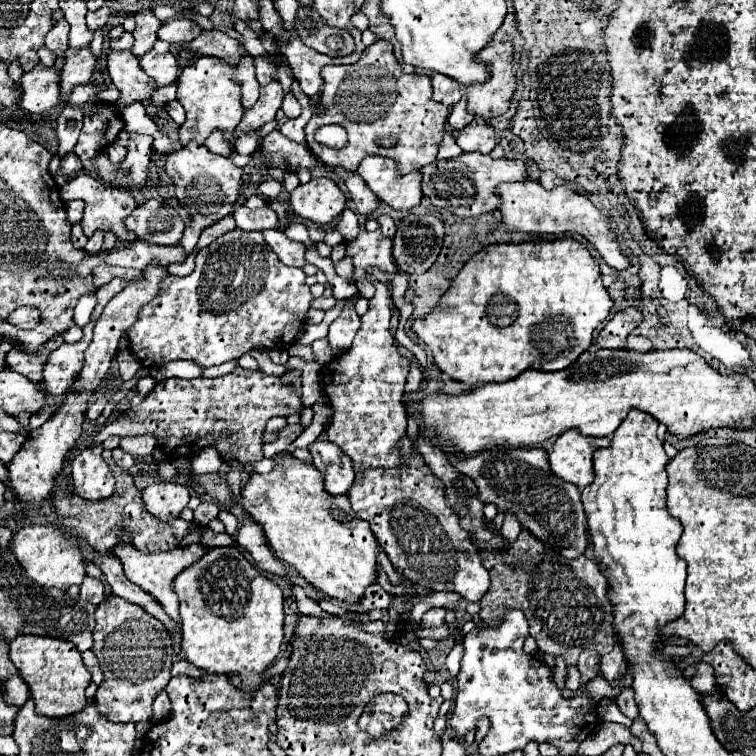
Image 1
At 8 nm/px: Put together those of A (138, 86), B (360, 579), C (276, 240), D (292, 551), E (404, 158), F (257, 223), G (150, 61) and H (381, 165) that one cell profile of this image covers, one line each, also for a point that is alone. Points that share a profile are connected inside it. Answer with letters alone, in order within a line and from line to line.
A
B D
C
E
F
G
H

